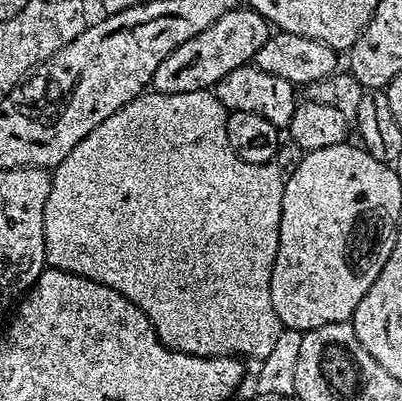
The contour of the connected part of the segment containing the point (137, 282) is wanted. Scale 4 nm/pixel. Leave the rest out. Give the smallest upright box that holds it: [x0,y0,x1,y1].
[44,90,287,360]

